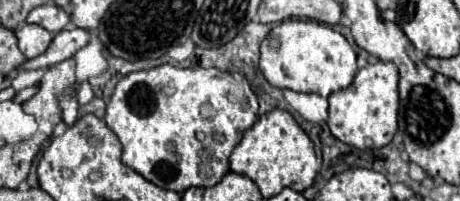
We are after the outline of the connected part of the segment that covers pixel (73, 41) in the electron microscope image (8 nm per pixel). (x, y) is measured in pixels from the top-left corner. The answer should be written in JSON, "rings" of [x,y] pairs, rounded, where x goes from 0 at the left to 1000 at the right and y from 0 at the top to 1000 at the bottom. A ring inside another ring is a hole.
{"rings":[[[161,139],[161,149],[135,149],[117,179],[113,219],[104,229],[104,249],[70,299],[57,299],[48,328],[39,328],[43,348],[83,348],[83,338],[104,338],[117,328],[135,299],[157,289],[174,239],[183,239],[191,219],[196,159],[178,149],[178,139]]]}

